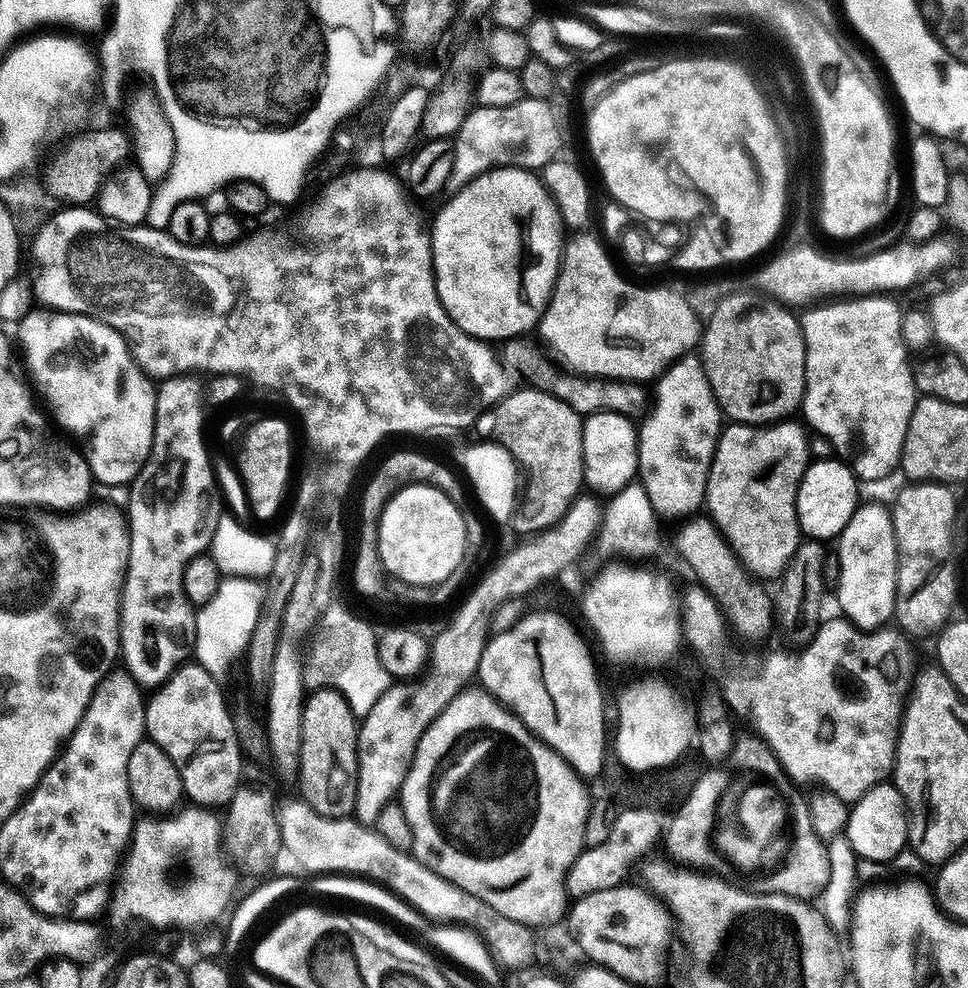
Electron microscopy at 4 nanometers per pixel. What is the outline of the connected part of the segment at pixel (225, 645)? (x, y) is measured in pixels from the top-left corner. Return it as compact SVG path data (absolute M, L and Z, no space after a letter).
M225 577L221 579L218 590L215 591L210 602L197 609L193 655L195 661L215 680L227 681L227 673L232 664L245 655L247 644L258 620L263 592L263 585L255 579Z

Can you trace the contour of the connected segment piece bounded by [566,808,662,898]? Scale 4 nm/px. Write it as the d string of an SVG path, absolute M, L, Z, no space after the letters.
M625 808L617 811L616 817L611 821L609 836L601 845L585 847L584 851L570 866L566 882L569 897L579 898L586 894L594 894L598 890L617 888L619 884L629 879L628 871L662 840L661 813L654 810L638 810Z

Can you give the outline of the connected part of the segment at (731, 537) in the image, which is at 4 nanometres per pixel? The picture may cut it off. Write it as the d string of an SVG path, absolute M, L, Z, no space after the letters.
M792 422L763 426L729 423L717 438L705 488L707 515L717 531L724 536L745 571L764 582L775 581L785 575L786 569L793 563L797 546L802 542L800 523L796 518L796 487L809 466L810 455L804 438L805 429L799 423L788 423Z

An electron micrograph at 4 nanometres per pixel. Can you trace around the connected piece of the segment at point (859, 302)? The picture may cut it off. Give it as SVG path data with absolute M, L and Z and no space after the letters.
M884 294L840 298L835 302L824 302L819 306L809 307L799 317L802 338L804 339L804 399L802 401L802 413L804 412L805 421L803 420L803 423L809 429L812 427L821 436L819 439L826 442L829 449L852 469L852 475L860 482L864 482L864 480L880 480L887 472L893 471L895 473L897 471L906 426L918 399L916 387L912 382L912 364L910 359L908 360L909 349L906 347L902 337L902 315L900 316L899 306L892 300L895 299Z

